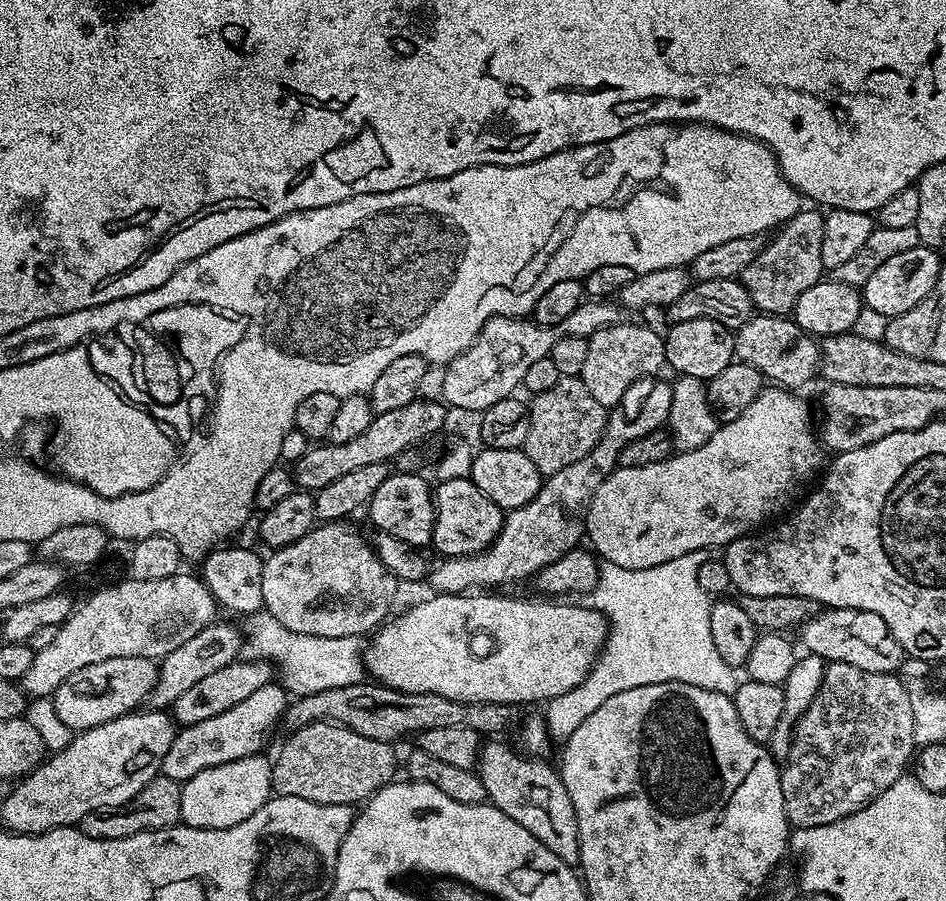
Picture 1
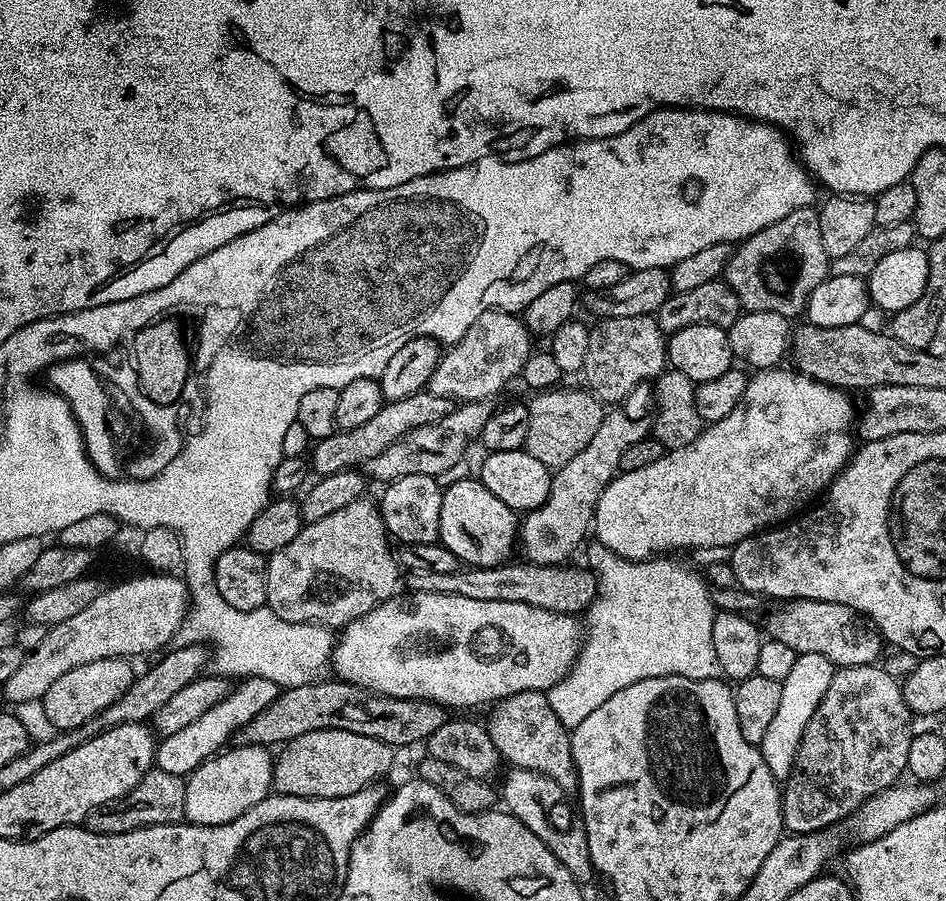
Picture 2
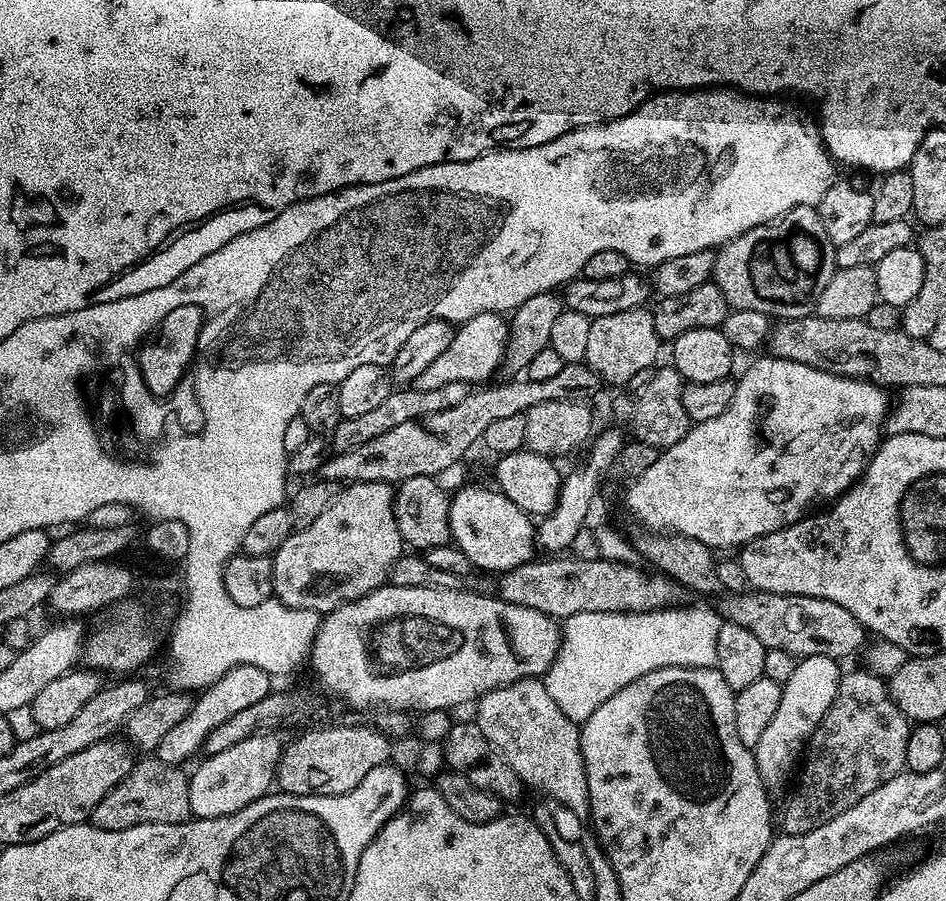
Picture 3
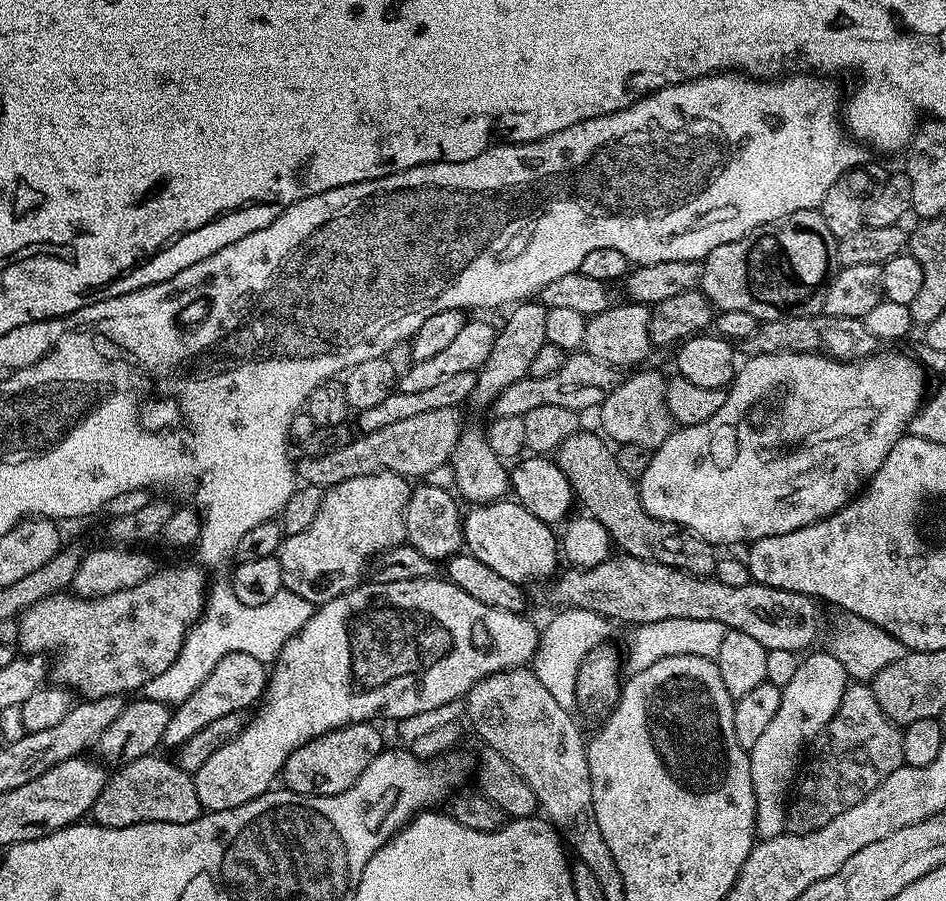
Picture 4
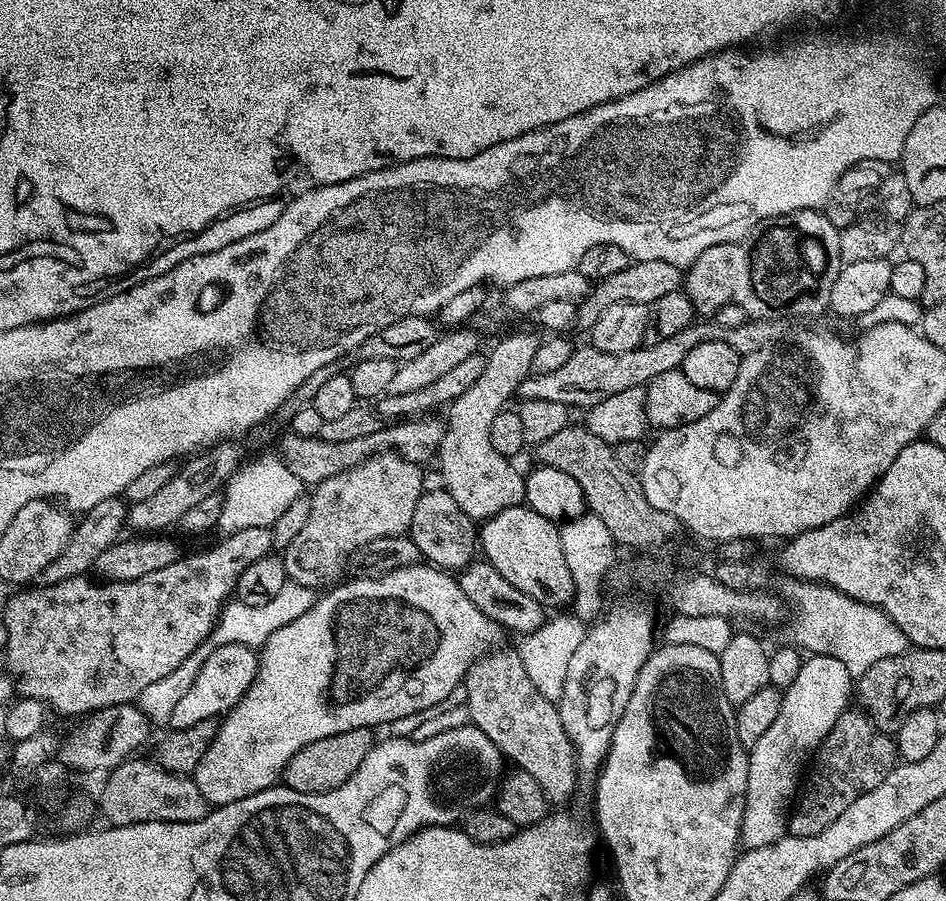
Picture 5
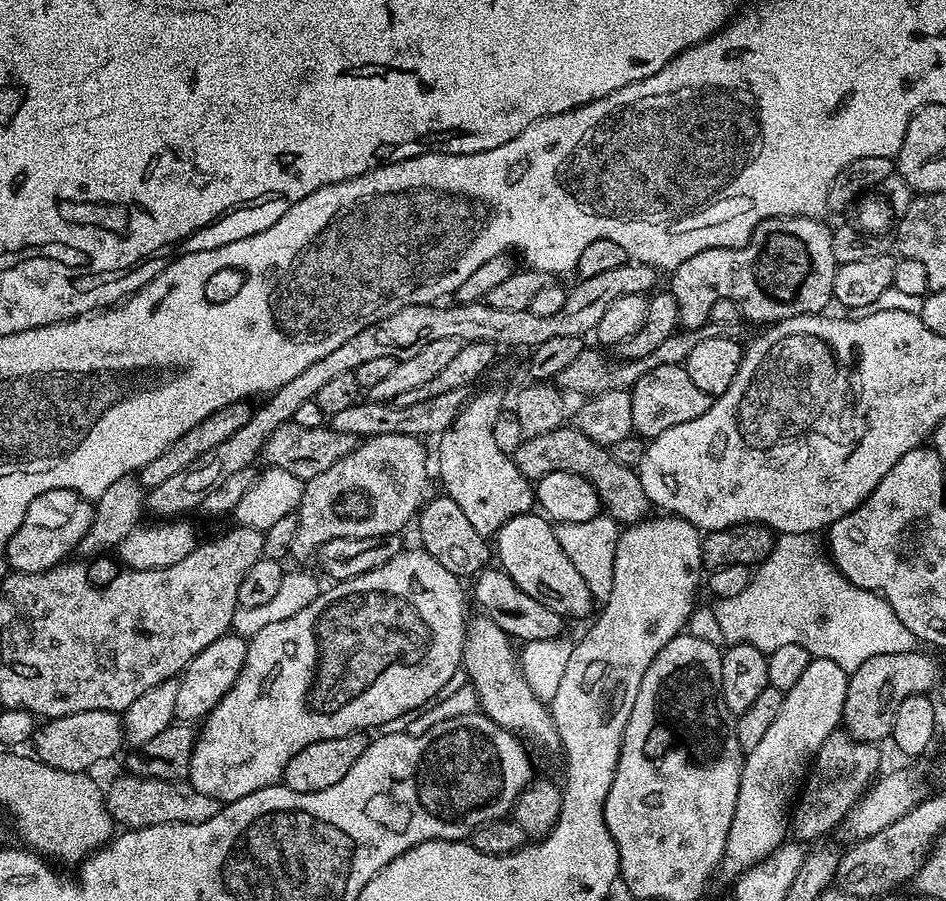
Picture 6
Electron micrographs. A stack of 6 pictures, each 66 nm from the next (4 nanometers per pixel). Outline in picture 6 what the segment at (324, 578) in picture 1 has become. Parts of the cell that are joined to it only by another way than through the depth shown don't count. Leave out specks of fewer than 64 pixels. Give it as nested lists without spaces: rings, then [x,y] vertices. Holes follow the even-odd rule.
[[[382,434],[381,436],[367,437],[354,451],[346,454],[346,458],[342,458],[338,462],[334,462],[334,466],[330,466],[330,470],[322,470],[322,474],[318,474],[314,478],[310,478],[304,485],[304,493],[300,496],[300,506],[298,509],[298,534],[294,534],[294,542],[292,543],[291,555],[297,556],[298,559],[304,560],[307,556],[315,557],[320,547],[331,539],[360,539],[374,538],[375,535],[390,535],[399,533],[408,523],[413,523],[414,517],[419,513],[422,505],[425,503],[426,495],[424,491],[428,488],[428,452],[424,449],[425,441],[419,436],[407,436],[406,434]]]

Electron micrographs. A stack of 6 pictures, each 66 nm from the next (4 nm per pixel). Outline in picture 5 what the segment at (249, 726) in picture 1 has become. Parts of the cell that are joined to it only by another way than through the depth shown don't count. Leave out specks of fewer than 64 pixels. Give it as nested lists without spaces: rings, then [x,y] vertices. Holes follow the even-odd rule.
[[[218,644],[205,655],[202,666],[191,684],[190,690],[178,701],[178,706],[170,714],[167,727],[186,730],[186,726],[195,726],[198,722],[215,720],[232,711],[242,694],[250,690],[260,668],[257,649],[241,644]]]

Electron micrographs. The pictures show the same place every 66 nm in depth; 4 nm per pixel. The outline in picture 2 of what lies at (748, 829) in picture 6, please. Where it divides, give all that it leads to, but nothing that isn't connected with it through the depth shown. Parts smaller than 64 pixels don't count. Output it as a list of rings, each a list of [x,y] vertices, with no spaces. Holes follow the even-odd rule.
[[[799,653],[794,662],[794,670],[786,674],[782,682],[782,699],[778,705],[778,711],[770,721],[770,727],[762,737],[758,745],[762,758],[766,758],[766,766],[774,774],[778,782],[788,779],[790,770],[796,761],[798,746],[802,742],[802,734],[806,734],[806,725],[810,718],[814,718],[814,710],[818,710],[818,702],[826,695],[826,689],[830,686],[830,678],[834,678],[837,665],[830,662],[830,658],[822,658],[822,654]]]

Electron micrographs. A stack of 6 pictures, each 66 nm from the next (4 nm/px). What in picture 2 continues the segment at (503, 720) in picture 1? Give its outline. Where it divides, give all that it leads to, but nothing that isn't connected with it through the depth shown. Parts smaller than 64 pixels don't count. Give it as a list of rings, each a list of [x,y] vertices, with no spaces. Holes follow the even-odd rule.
[[[321,678],[314,684],[298,686],[297,688],[286,688],[279,696],[262,710],[262,714],[257,714],[255,718],[250,718],[246,726],[242,726],[236,731],[234,740],[239,746],[283,746],[289,744],[294,738],[302,734],[310,734],[310,730],[350,730],[354,734],[366,734],[366,738],[378,738],[378,742],[386,742],[392,745],[393,749],[400,750],[407,744],[427,742],[440,726],[450,718],[449,709],[443,704],[435,704],[429,700],[419,700],[418,698],[394,698],[393,696],[383,696],[377,692],[367,692],[364,688],[359,688],[356,684],[348,684],[339,678]]]

